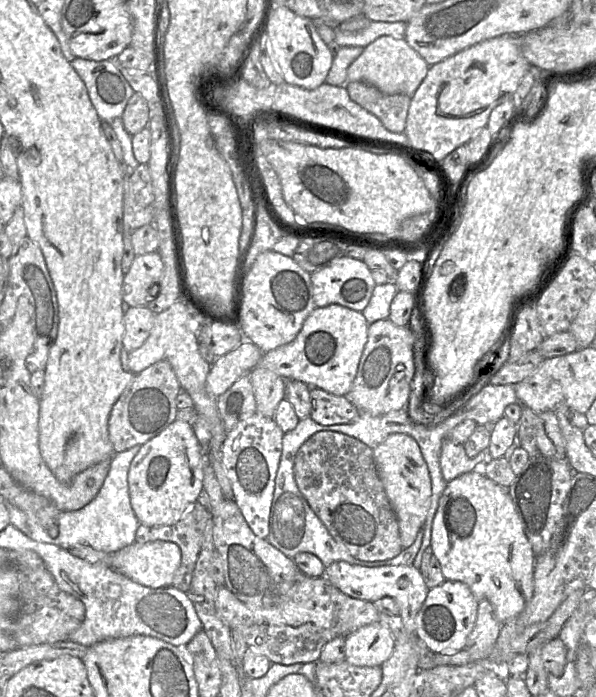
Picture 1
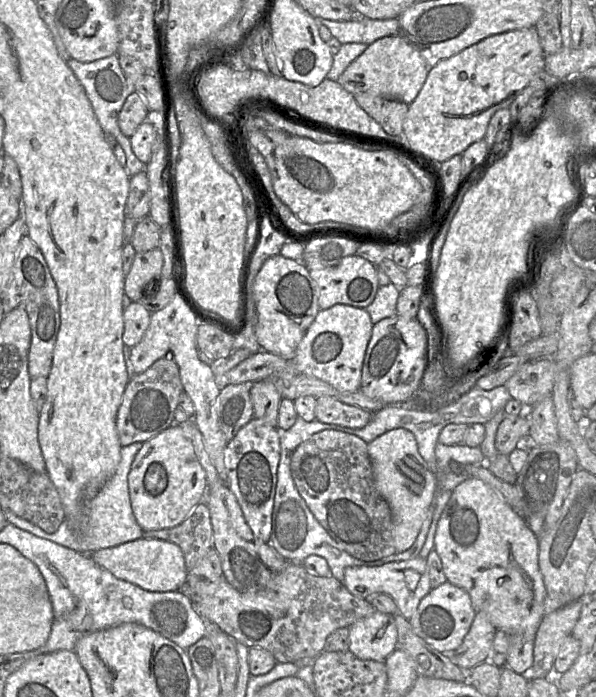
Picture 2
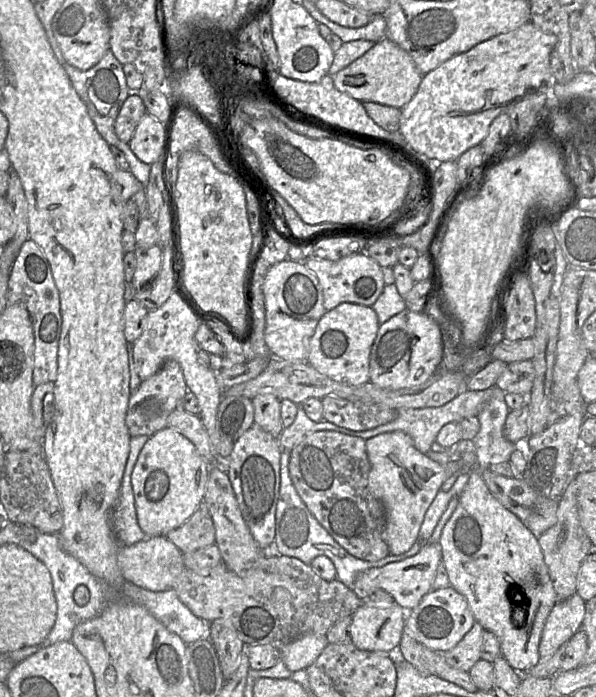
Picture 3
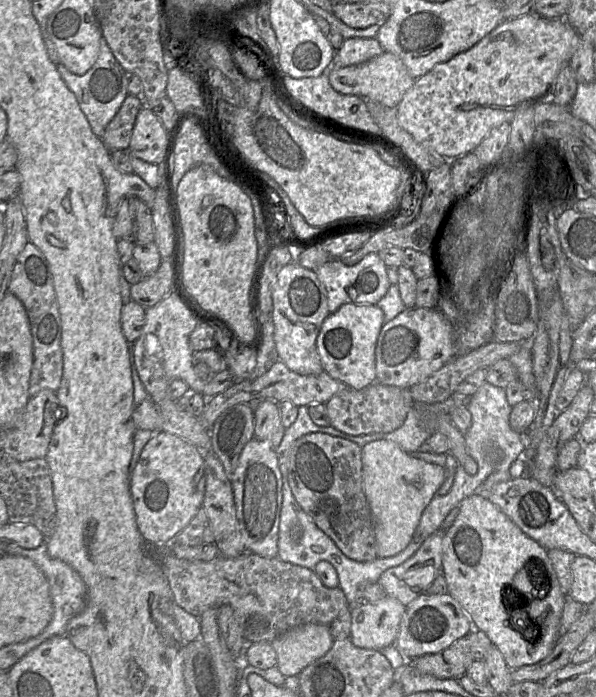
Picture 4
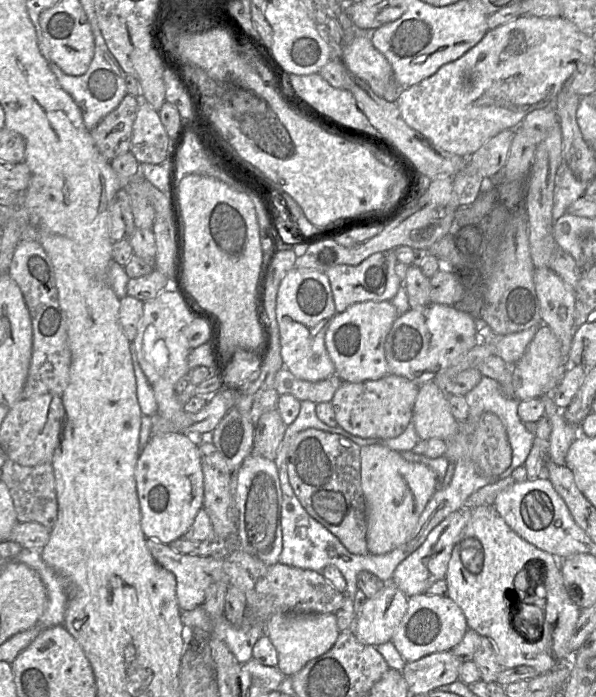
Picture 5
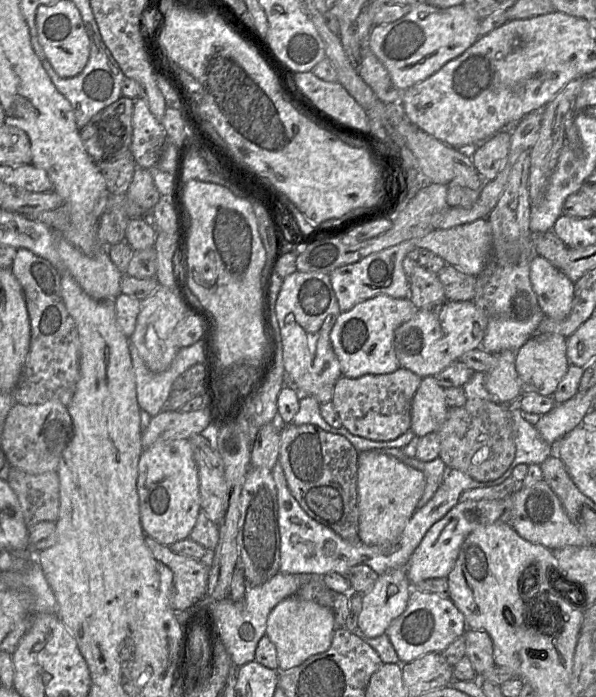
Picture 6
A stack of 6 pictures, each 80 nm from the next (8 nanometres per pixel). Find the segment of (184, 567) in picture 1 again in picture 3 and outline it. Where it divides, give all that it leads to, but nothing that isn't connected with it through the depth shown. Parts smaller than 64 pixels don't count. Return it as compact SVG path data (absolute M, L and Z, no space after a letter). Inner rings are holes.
M201 502L192 516L180 527L169 531L165 537L182 552L188 553L215 543L215 527L211 514Z

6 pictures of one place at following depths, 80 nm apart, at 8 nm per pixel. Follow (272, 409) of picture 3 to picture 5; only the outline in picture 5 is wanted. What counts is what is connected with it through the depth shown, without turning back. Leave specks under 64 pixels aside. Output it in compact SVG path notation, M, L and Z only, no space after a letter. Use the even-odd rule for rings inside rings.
M278 409L265 412L255 426L252 453L275 460L285 431L286 425Z

